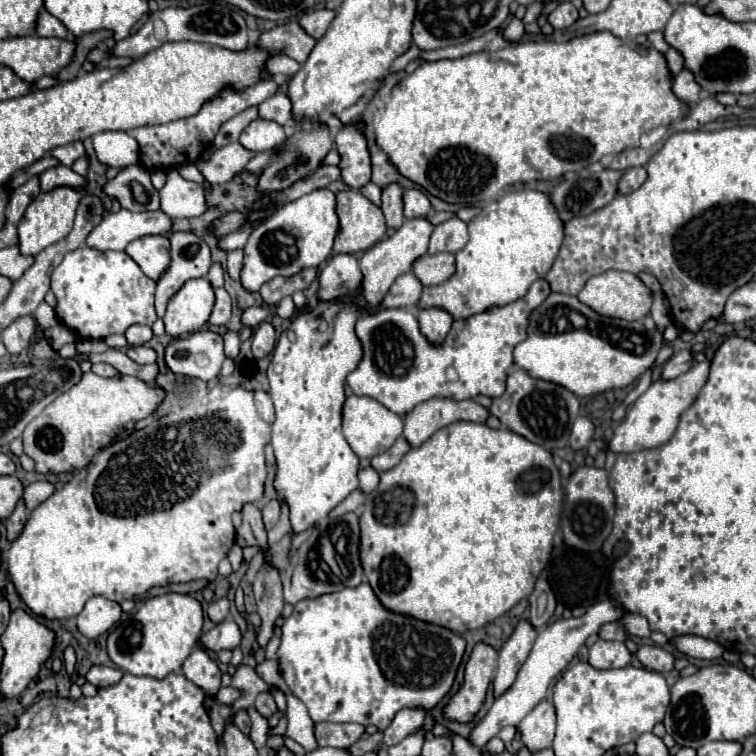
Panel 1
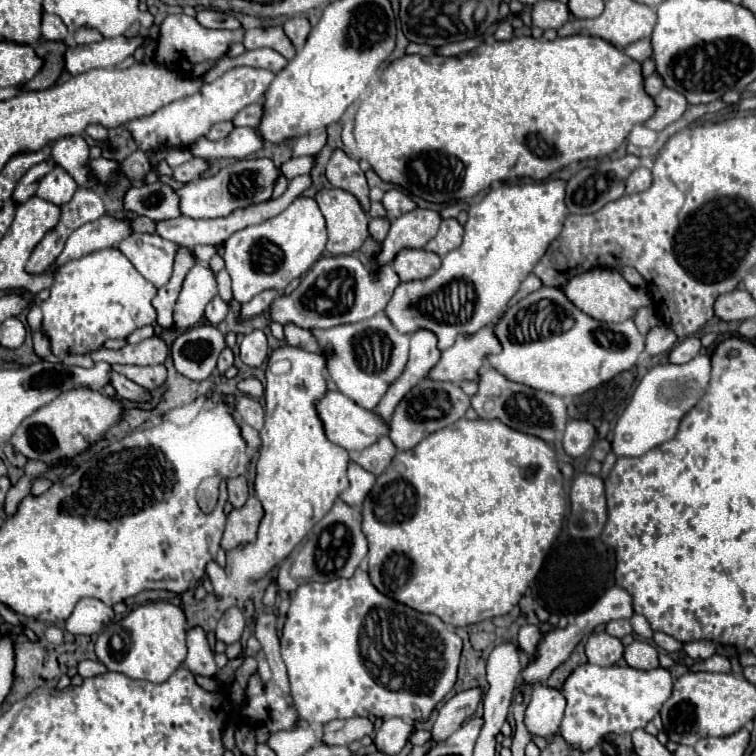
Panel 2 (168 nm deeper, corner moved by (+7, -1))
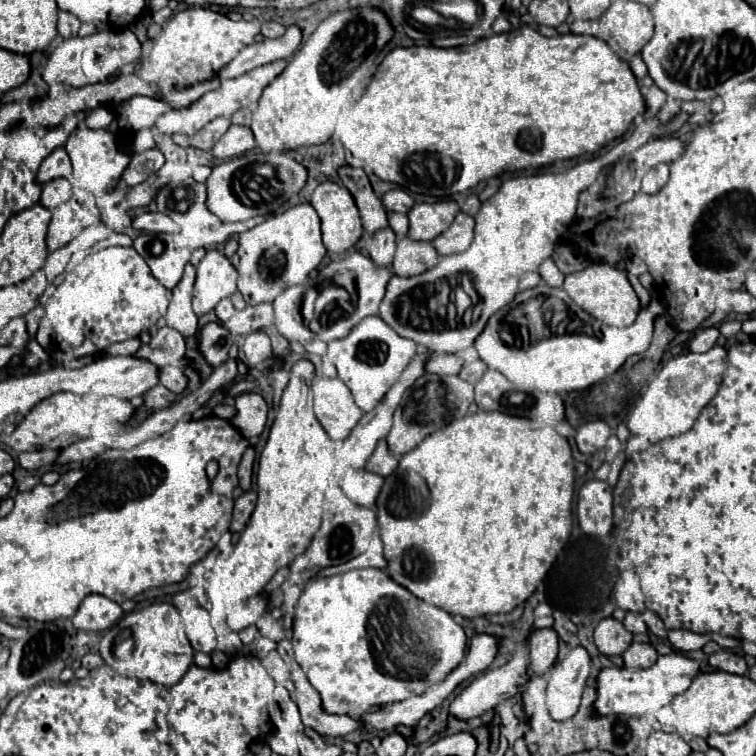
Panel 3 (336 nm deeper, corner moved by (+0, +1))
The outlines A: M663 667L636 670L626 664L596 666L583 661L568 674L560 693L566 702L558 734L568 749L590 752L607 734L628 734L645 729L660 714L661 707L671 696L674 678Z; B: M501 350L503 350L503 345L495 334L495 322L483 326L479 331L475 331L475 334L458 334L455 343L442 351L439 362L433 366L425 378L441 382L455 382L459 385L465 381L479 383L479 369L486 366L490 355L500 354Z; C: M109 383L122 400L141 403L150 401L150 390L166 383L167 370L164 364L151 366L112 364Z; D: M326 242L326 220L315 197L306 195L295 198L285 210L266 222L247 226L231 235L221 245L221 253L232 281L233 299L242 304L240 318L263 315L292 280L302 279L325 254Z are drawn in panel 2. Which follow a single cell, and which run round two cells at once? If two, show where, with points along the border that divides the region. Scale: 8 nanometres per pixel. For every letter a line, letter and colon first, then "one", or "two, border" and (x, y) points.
A: one
B: one
C: two, border (112, 371), (122, 373), (149, 391)
D: two, border (281, 293), (274, 288), (263, 289), (242, 304)

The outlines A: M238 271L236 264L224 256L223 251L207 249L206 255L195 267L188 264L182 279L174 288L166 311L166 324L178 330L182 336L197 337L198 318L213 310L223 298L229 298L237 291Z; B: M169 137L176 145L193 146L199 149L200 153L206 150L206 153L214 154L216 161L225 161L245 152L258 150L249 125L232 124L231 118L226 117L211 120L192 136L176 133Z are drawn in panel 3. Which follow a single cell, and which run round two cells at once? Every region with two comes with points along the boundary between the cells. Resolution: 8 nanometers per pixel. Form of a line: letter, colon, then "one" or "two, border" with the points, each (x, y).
A: two, border (195, 267), (191, 307), (198, 316)
B: two, border (231, 123), (215, 142), (209, 153)

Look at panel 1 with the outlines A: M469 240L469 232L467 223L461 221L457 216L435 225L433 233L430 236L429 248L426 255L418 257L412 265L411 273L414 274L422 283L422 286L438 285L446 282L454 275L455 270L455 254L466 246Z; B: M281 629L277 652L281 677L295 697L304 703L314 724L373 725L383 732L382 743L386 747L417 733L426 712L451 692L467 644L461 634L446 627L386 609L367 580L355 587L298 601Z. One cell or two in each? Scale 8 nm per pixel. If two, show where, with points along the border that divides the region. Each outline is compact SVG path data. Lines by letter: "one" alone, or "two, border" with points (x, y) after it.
A: two, border (427, 253), (447, 251), (454, 254)
B: two, border (425, 712), (420, 707), (404, 707), (393, 717), (383, 732)

